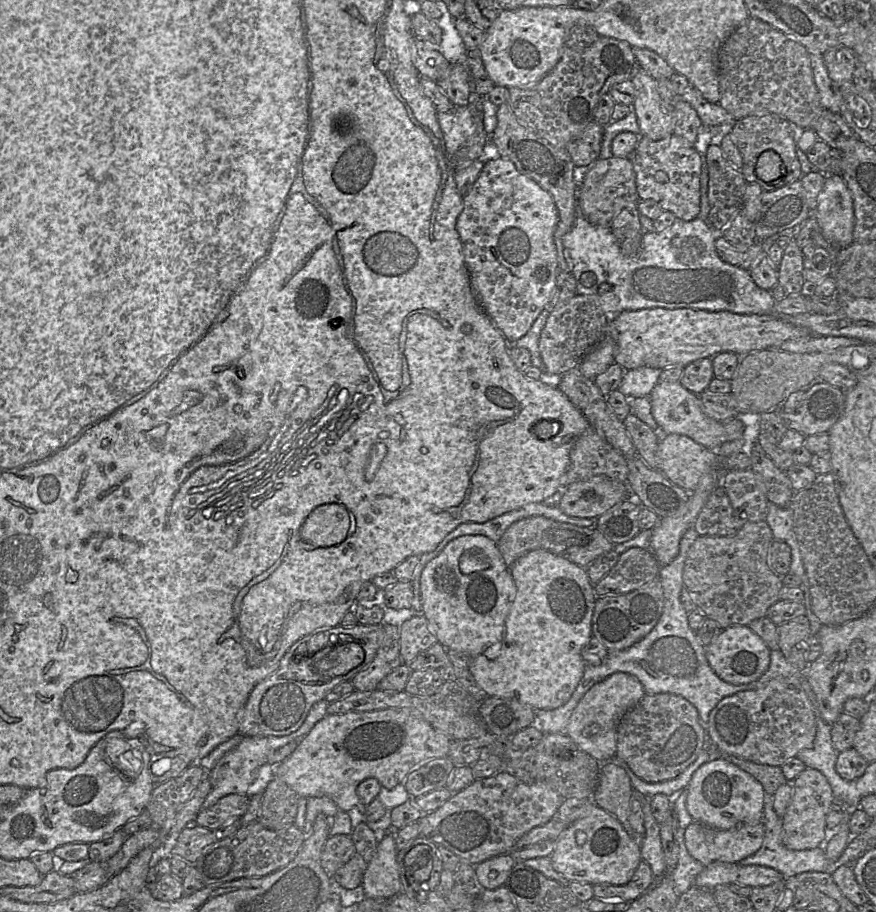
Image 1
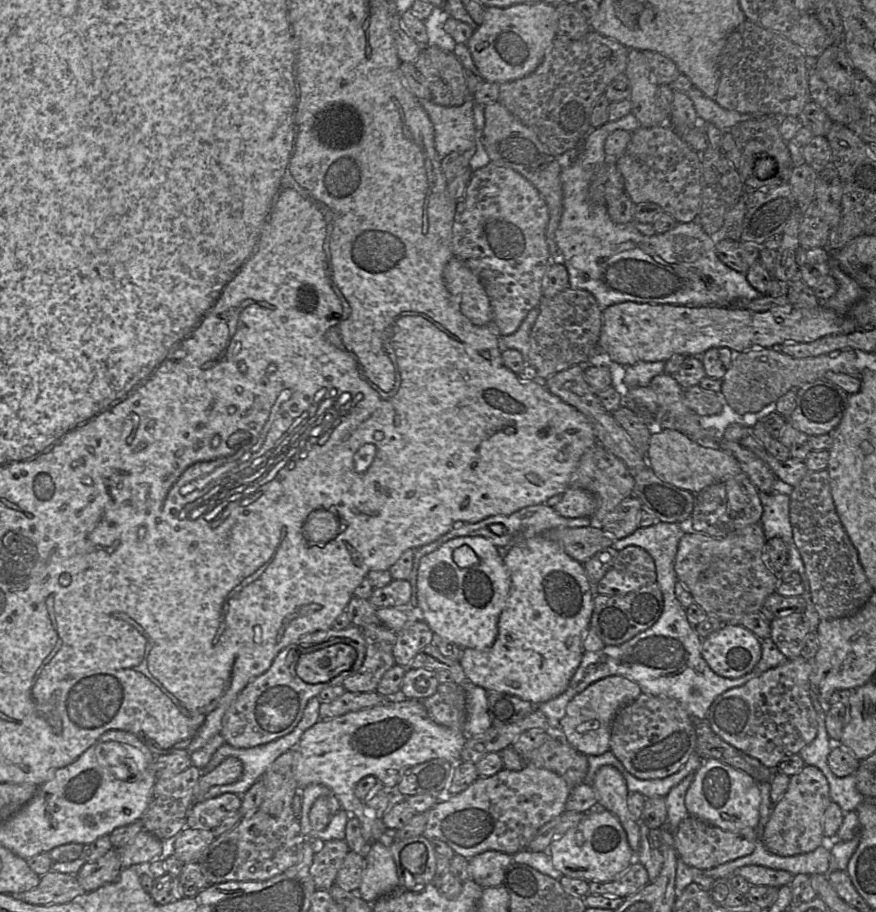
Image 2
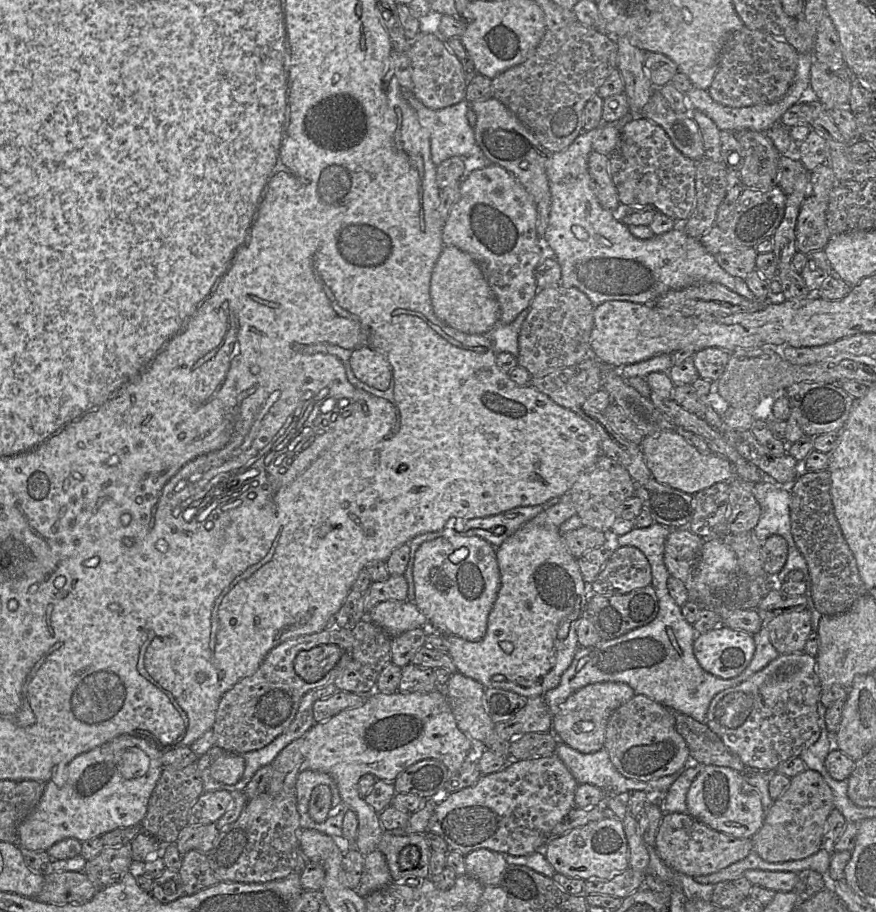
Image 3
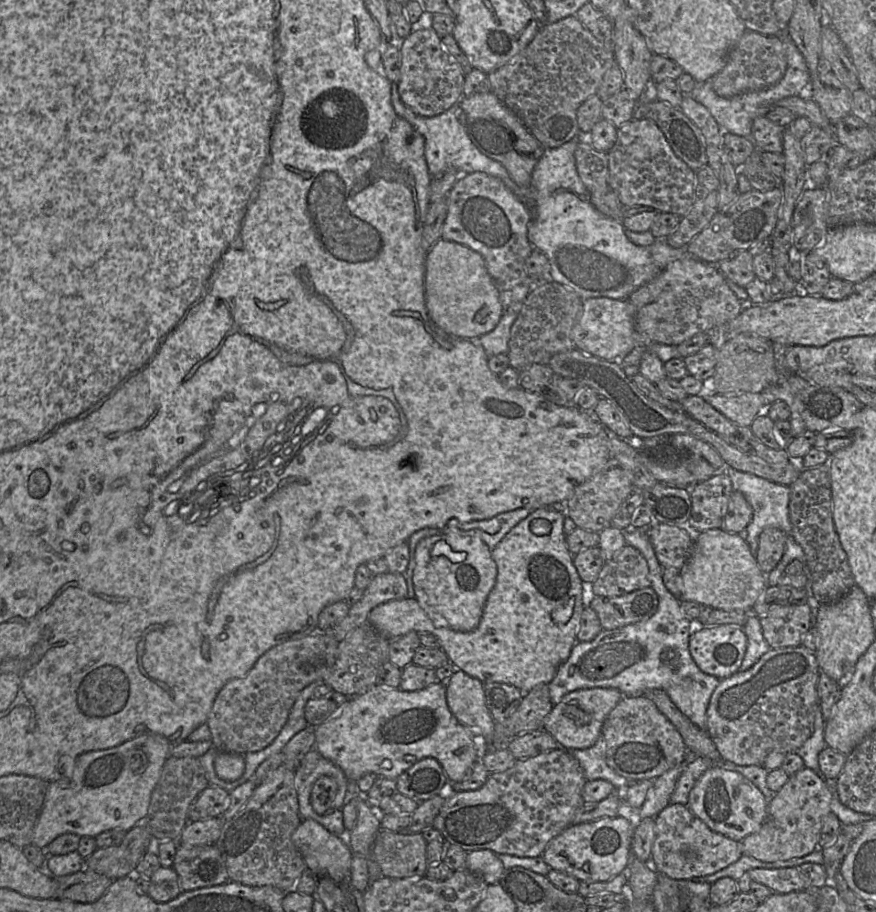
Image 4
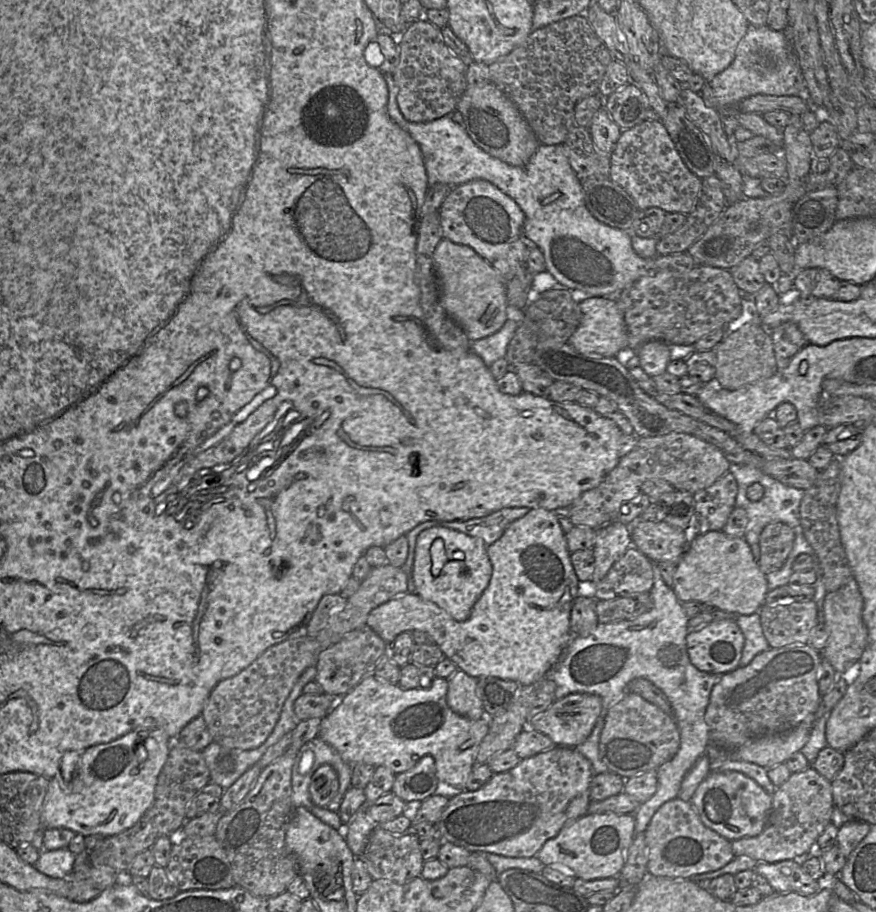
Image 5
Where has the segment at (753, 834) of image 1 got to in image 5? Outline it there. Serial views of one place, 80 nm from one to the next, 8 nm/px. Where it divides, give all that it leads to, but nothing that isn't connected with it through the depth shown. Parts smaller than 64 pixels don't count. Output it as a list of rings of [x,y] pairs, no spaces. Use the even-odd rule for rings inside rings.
[[[679,798],[667,801],[656,811],[644,834],[647,873],[653,876],[687,880],[717,871],[735,858],[731,841],[705,826],[692,804]]]

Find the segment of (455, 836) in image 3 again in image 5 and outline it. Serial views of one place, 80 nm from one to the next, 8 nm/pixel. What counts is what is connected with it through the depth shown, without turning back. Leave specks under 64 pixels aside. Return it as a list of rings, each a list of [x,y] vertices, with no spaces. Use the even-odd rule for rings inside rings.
[[[554,746],[543,752],[540,752],[534,756],[521,759],[520,762],[512,769],[501,772],[494,773],[487,783],[477,790],[453,790],[453,793],[449,793],[447,796],[450,797],[448,805],[444,809],[440,820],[437,822],[437,827],[440,831],[441,840],[453,843],[455,845],[464,847],[465,849],[472,852],[483,852],[494,853],[498,855],[503,855],[506,857],[532,857],[536,856],[539,850],[542,848],[544,843],[555,837],[559,831],[565,826],[569,821],[575,820],[588,811],[588,806],[591,803],[590,799],[590,784],[594,777],[594,771],[591,762],[583,756],[580,752],[576,750],[575,747],[566,746]]]

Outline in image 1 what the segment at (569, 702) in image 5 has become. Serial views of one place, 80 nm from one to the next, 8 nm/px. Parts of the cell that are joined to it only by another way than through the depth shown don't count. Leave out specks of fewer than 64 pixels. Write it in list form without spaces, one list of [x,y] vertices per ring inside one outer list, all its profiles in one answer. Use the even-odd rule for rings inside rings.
[[[616,672],[590,688],[573,710],[567,725],[569,736],[578,747],[599,762],[605,763],[617,751],[616,732],[623,715],[636,705],[646,692],[633,675]]]

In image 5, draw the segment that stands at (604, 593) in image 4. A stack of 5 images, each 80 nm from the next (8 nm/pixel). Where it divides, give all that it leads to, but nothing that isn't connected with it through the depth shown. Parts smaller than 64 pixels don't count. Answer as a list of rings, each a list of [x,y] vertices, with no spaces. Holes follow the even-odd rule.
[[[630,546],[606,576],[591,586],[595,600],[611,600],[649,592],[653,587],[653,563]]]

